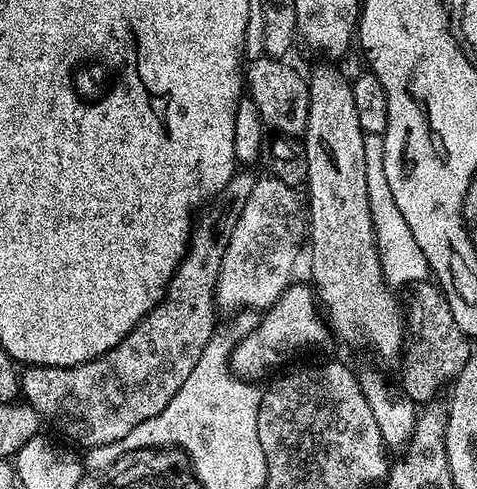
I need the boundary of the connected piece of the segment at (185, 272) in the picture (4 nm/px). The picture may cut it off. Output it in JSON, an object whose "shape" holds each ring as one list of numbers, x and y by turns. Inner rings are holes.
{"shape":[[244,168,233,174,226,188,222,188,195,219,192,237,188,239,188,253,180,261,180,267,172,271,167,294,118,345,110,348,110,352,77,366,29,366,20,374,23,401,33,406,45,423,53,422,69,438,69,443,77,442,72,444,83,448,123,443,138,424,158,416,158,412,174,400,178,388,186,384,186,376,194,372,194,364,198,364,198,356,206,352,206,344,210,344,210,336,218,323,216,289,222,260,226,256,226,244,230,244,238,216,242,216,242,208,246,208,246,200,250,200,250,192,254,192,257,175,248,170,251,169]]}

